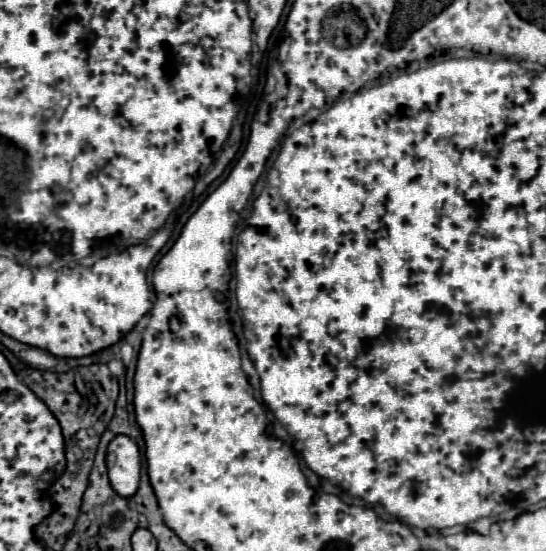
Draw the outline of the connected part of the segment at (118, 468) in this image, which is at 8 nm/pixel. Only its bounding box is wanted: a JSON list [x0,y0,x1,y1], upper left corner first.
[108,435,140,495]

